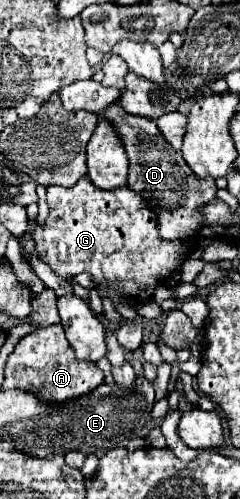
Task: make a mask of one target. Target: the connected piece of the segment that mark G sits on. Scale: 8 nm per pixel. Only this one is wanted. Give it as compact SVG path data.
M81 177L77 185L65 187L47 187L47 205L49 215L43 225L35 225L33 241L37 257L47 263L59 277L71 277L77 273L89 273L93 277L95 289L99 295L109 297L113 305L131 305L139 307L151 301L157 285L165 283L171 275L179 255L185 249L197 247L197 241L163 241L157 233L155 213L147 207L141 195L133 193L129 187L119 187L115 191L103 191L91 183L89 177Z

